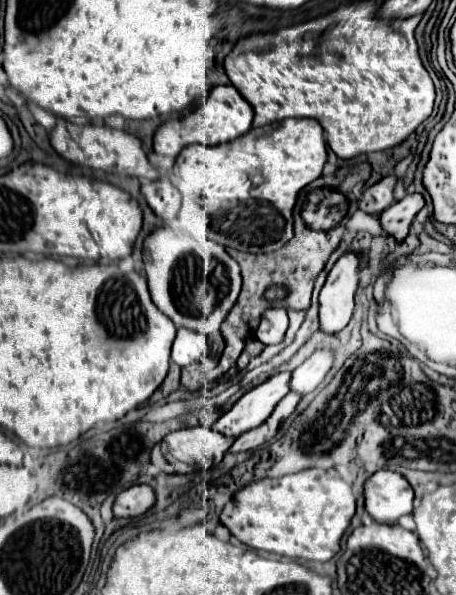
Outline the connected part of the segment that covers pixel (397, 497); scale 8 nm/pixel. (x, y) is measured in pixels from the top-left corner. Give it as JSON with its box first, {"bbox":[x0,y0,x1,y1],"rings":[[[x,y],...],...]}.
{"bbox":[365,470,413,524],"rings":[[[379,470],[373,476],[369,476],[365,482],[365,508],[375,522],[397,524],[401,516],[407,516],[413,512],[413,488],[401,474]]]}

